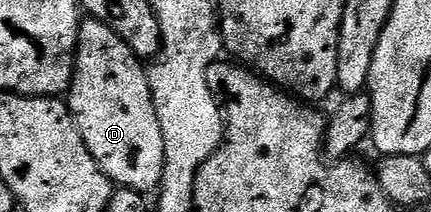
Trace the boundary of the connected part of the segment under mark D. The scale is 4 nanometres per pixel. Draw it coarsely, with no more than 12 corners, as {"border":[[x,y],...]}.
{"border":[[91,17],[67,105],[110,182],[160,187],[146,67]]}

